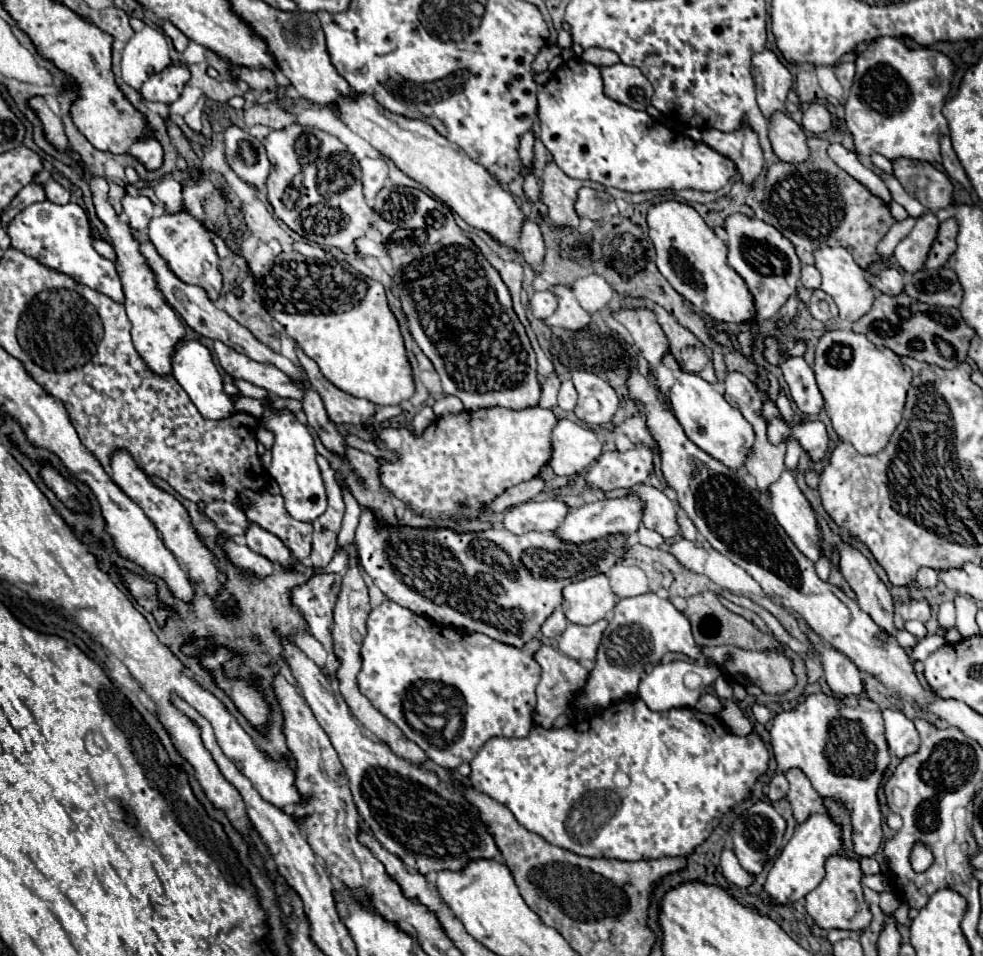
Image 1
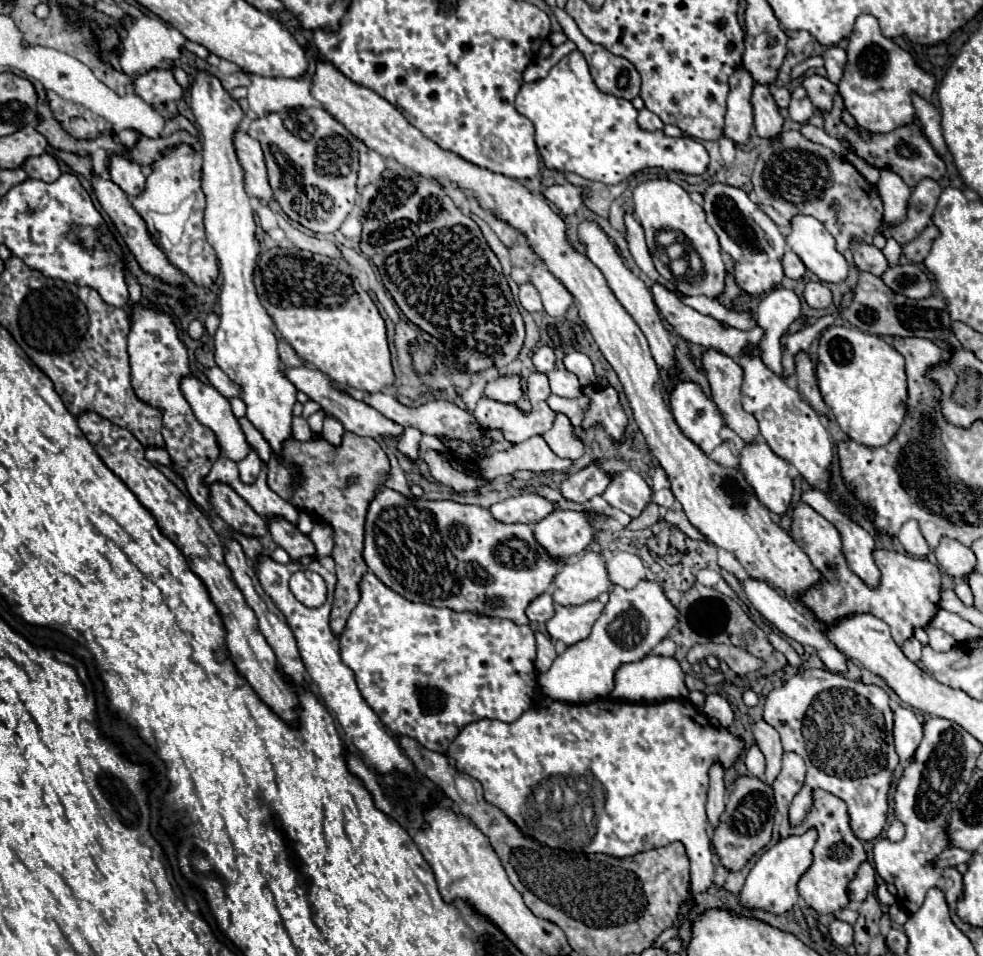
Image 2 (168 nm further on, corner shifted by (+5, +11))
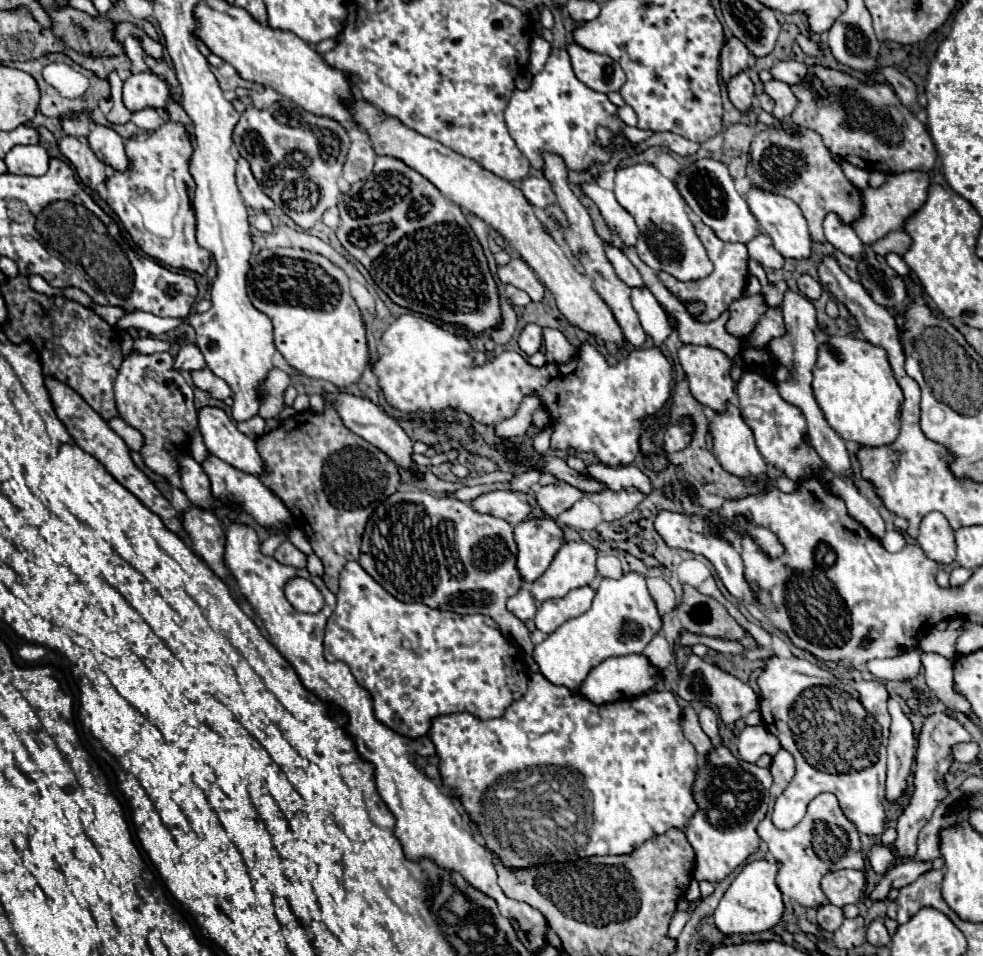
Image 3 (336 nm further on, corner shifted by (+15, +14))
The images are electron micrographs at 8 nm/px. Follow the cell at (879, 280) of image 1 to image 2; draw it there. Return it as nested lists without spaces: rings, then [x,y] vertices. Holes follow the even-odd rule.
[[[854,242],[852,244],[852,252],[854,252],[854,262],[862,272],[870,272],[874,276],[882,276],[882,272],[886,272],[886,268],[890,268],[886,256],[882,254],[882,250],[878,250],[872,244],[864,244],[864,242]]]

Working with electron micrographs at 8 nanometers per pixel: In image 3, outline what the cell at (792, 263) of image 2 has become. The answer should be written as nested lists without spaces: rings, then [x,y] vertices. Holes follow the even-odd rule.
[[[758,233],[752,241],[746,243],[748,255],[756,261],[760,261],[764,267],[780,269],[784,265],[784,257],[772,247],[772,239],[766,233]]]

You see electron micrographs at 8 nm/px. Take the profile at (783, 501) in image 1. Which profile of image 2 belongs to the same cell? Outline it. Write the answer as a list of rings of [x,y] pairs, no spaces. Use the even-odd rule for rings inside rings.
[[[758,438],[746,444],[740,454],[740,472],[754,488],[758,500],[774,514],[784,516],[792,504],[794,484],[788,474],[788,464],[772,448]]]

